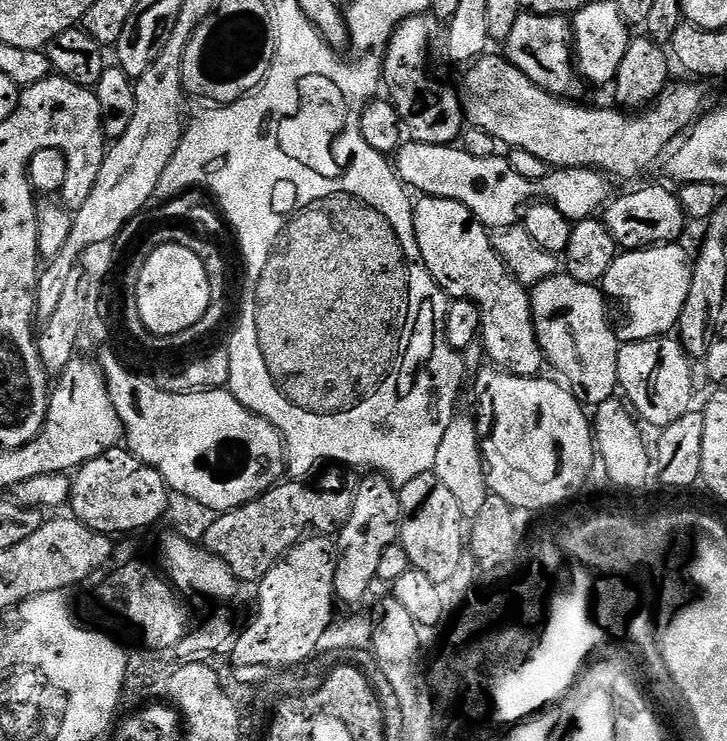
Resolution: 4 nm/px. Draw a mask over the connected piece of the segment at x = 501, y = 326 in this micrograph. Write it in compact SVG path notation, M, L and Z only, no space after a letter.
M421 195L413 203L414 234L418 238L418 250L422 250L424 265L436 279L441 290L448 293L452 300L473 300L480 309L480 330L487 359L497 368L513 372L516 376L539 377L546 368L544 351L536 339L536 326L532 321L532 297L529 289L520 284L518 278L504 264L503 258L492 245L489 229L484 227L462 202L450 198Z

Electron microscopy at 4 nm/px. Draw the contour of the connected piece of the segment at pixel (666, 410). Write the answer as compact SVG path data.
M671 335L621 343L618 354L619 391L627 400L634 402L641 421L645 420L656 430L661 430L693 411L691 363L693 361L683 344Z

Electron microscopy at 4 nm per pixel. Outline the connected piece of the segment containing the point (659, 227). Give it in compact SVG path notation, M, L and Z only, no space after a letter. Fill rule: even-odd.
M652 184L649 188L640 188L637 192L618 196L609 199L603 209L602 219L621 249L635 250L667 244L675 241L676 235L683 230L684 224L686 225L679 195L668 188L659 188L658 185Z

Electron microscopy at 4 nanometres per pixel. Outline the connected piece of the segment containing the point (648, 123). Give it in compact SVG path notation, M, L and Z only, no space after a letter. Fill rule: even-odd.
M492 55L481 56L465 71L469 72L464 76L462 107L467 123L473 129L480 129L486 135L492 136L501 145L508 144L509 149L526 150L534 154L534 158L542 158L542 162L546 162L553 169L595 168L596 171L612 178L621 176L624 180L632 180L635 176L642 175L660 155L663 157L669 151L668 143L672 139L675 141L681 133L691 128L706 108L704 92L696 85L699 84L696 82L688 82L692 84L669 83L656 101L635 114L616 106L587 108L584 104L576 104L580 102L551 96L549 92L542 90L534 82L530 82L530 78L526 78L526 74L522 74L522 70L518 70L518 66L514 66L503 55Z

